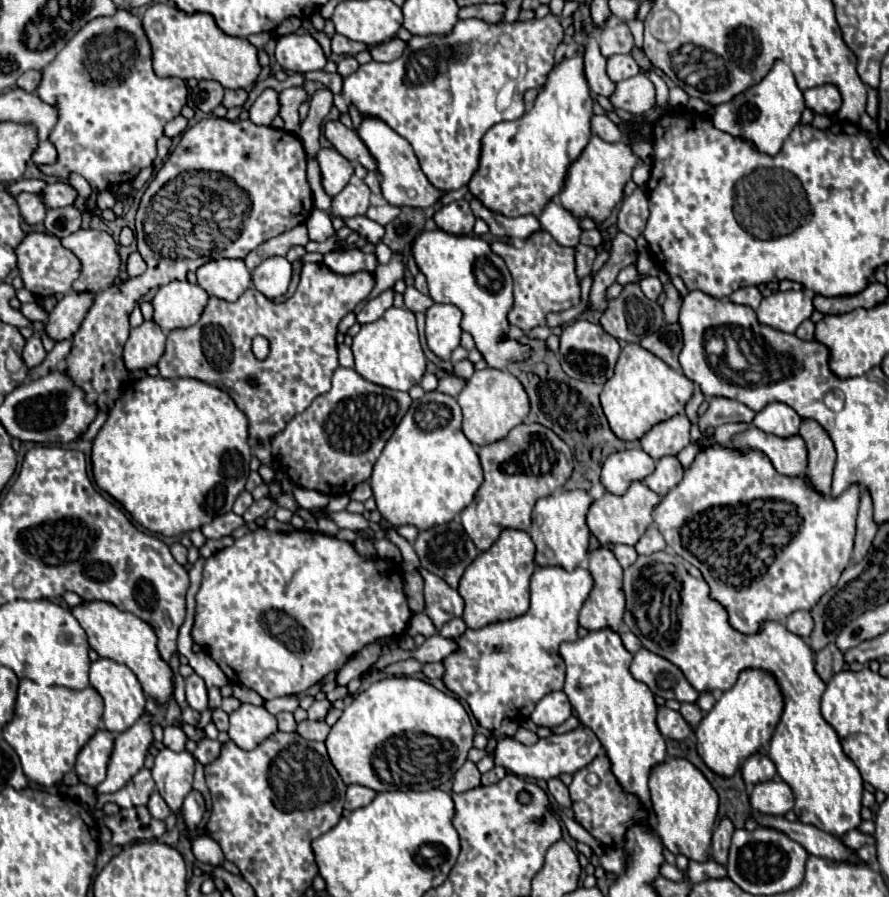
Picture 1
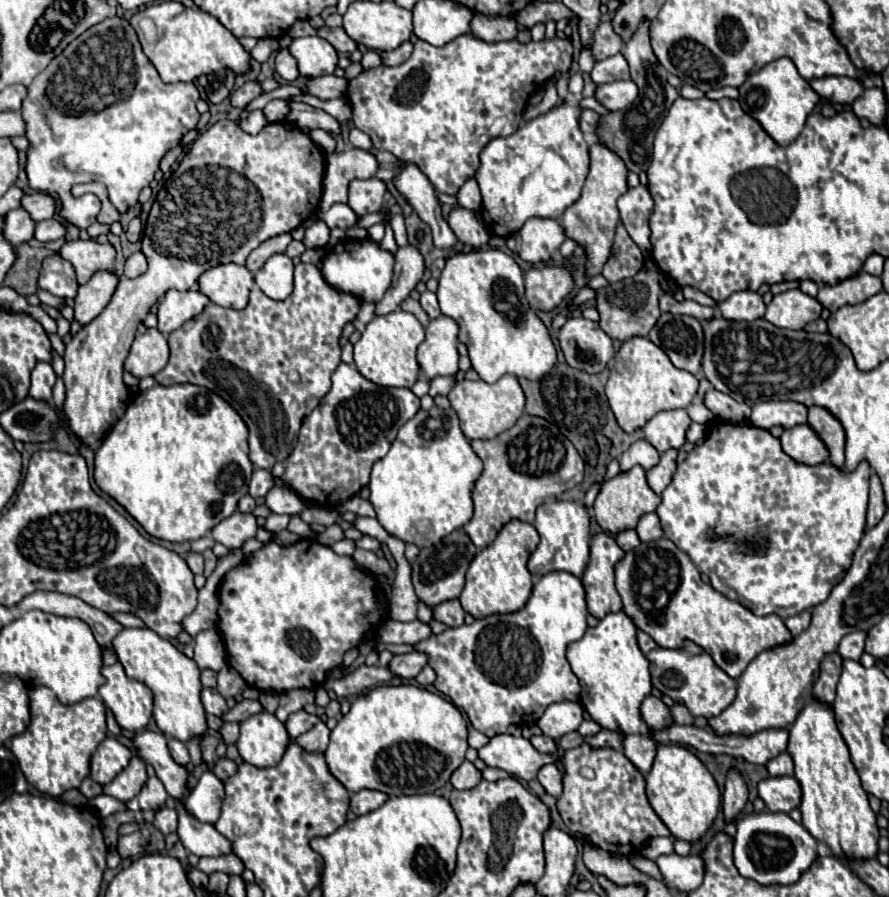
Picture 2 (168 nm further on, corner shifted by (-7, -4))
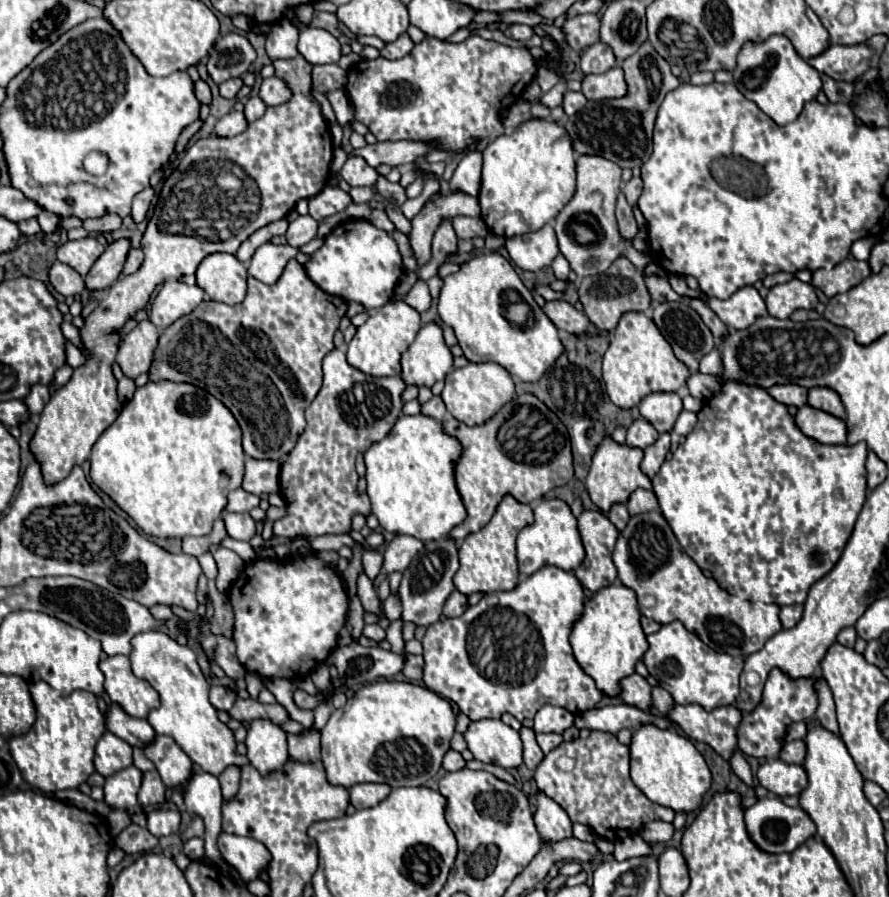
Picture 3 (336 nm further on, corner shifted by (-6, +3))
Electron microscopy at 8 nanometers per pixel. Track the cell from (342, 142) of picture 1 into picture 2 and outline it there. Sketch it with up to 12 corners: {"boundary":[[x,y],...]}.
{"boundary":[[291,102],[287,122],[293,126],[321,128],[333,136],[339,122],[325,110]]}

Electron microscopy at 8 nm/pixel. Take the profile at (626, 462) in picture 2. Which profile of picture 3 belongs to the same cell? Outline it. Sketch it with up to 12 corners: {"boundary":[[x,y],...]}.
{"boundary":[[646,419],[628,427],[626,445],[646,449],[658,439]]}

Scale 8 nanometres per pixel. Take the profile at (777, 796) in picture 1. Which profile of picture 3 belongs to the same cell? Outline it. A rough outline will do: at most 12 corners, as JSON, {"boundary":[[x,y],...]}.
{"boundary":[[772,759],[758,781],[778,797],[800,795],[808,785],[804,767]]}

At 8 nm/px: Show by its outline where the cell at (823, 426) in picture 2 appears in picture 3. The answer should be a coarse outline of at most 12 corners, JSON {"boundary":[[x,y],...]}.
{"boundary":[[812,387],[808,405],[846,417],[840,395],[830,387]]}

